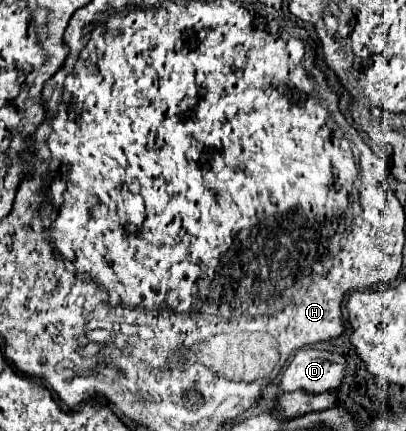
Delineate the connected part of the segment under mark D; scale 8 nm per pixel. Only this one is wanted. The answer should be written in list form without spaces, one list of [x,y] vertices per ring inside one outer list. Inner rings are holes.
[[[298,350],[288,364],[278,390],[294,392],[302,390],[306,394],[320,394],[340,386],[344,378],[346,358],[336,352],[326,350]]]

